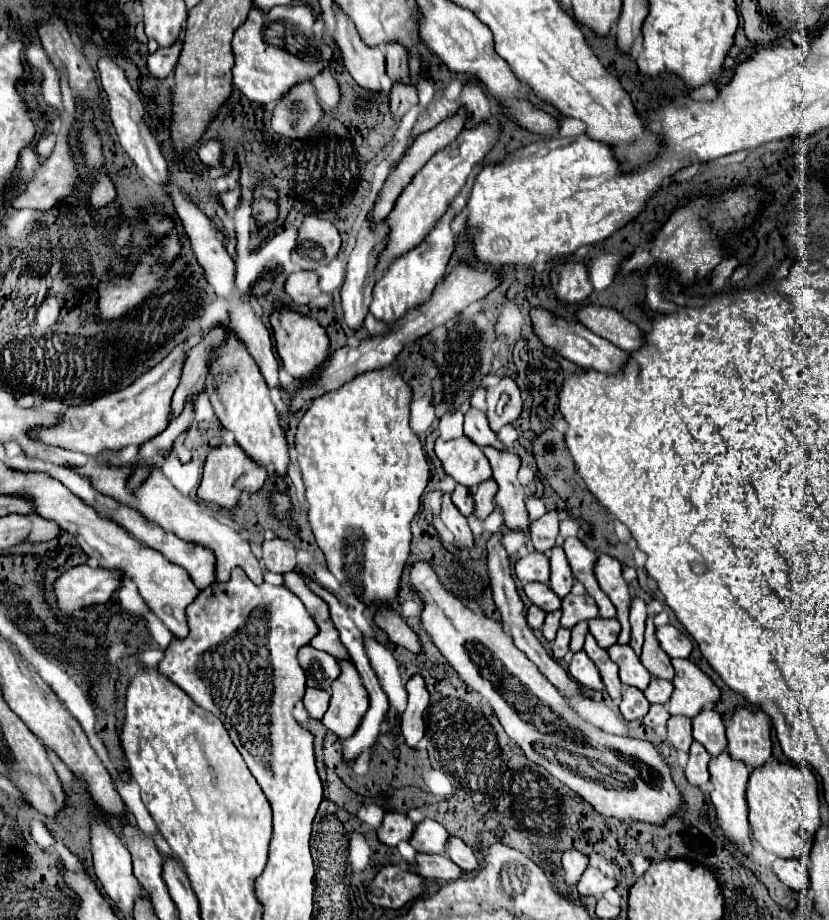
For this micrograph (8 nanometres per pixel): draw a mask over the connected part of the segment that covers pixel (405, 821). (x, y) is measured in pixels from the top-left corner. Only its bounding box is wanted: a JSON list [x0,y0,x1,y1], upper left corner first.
[377,812,415,846]

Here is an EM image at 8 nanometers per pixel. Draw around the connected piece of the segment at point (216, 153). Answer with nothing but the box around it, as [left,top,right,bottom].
[199,140,221,166]

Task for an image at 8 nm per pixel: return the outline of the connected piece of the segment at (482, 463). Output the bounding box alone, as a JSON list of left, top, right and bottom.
[435,438,491,490]

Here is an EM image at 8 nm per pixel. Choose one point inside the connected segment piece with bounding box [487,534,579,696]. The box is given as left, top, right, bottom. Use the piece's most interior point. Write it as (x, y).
(505, 595)

